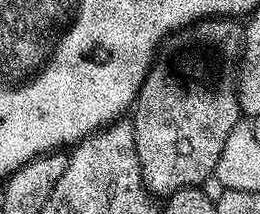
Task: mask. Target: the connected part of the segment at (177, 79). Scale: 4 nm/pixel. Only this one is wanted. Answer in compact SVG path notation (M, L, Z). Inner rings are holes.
M228 16L202 18L199 22L191 22L190 25L182 26L179 30L169 34L158 47L158 57L148 68L148 74L144 77L144 83L140 85L140 90L136 94L134 109L131 111L131 114L133 114L130 114L142 180L144 181L144 187L153 196L167 196L185 188L196 188L204 184L200 182L206 181L207 178L211 179L216 173L218 156L222 156L222 148L226 144L226 136L230 136L230 132L234 132L236 125L242 121L238 71L241 69L242 55L244 53L244 26L236 22L239 21L233 20Z

